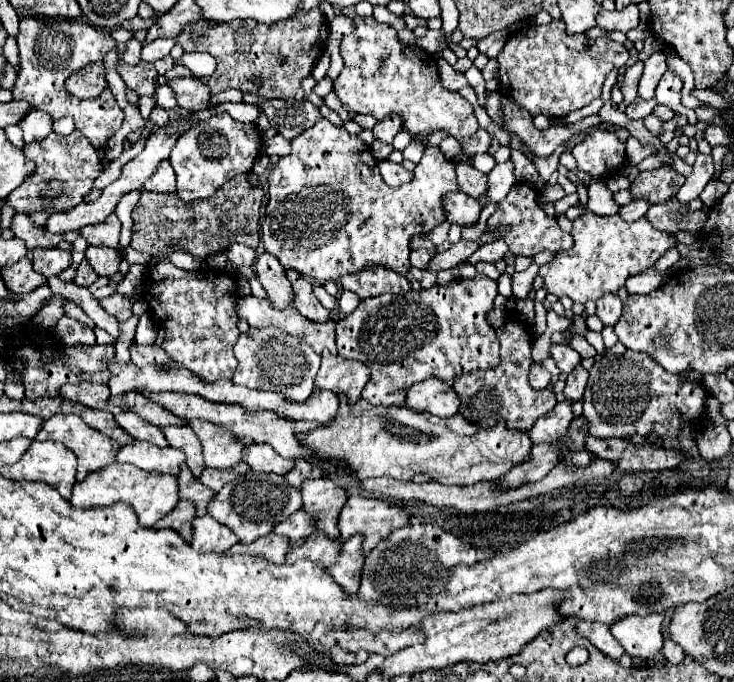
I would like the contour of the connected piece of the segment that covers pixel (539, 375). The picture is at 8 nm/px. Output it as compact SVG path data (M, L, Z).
M534 363L532 367L530 367L530 385L534 387L534 389L544 389L544 387L548 387L550 385L550 373L542 367L542 365L538 365L538 363Z

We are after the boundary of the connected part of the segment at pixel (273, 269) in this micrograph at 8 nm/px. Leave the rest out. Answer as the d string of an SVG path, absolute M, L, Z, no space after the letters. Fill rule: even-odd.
M262 253L256 263L254 263L254 271L258 281L262 283L262 287L268 293L268 301L272 307L284 309L290 307L294 301L294 291L292 285L286 277L286 269L278 263L278 259L274 259L274 255L270 253Z

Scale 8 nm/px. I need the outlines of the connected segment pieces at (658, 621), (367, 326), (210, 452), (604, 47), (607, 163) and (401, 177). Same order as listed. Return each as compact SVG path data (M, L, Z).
M650 613L650 615L626 615L610 625L614 639L624 647L628 655L646 659L650 665L664 663L662 649L662 621L666 613Z
M476 275L474 279L454 279L448 287L440 287L440 285L434 285L432 289L422 289L422 291L408 291L406 295L380 295L380 297L370 297L370 299L364 299L360 301L360 305L356 307L354 313L346 315L344 319L336 321L336 343L338 343L338 353L340 357L344 359L356 359L356 361L362 361L370 367L370 381L368 385L364 387L362 391L362 397L366 401L370 401L372 405L402 405L404 403L404 397L406 397L406 391L410 389L410 385L418 383L418 381L426 381L430 377L436 377L436 379L442 379L442 381L454 381L458 375L462 373L468 373L468 371L476 371L476 369L492 369L498 365L498 339L496 339L496 333L494 329L488 325L486 321L486 313L494 307L494 297L498 295L498 285L496 281L484 277L484 275Z
M202 419L188 421L188 427L198 435L202 443L206 467L226 469L226 467L234 467L234 463L240 463L244 445L230 431L220 429Z
M560 21L548 25L528 25L516 31L498 53L500 63L500 93L512 97L520 107L524 107L532 117L546 115L550 119L566 117L570 111L586 107L592 99L600 97L606 73L626 65L630 53L622 43L612 39L590 41L586 35L566 35L566 29Z
M594 131L582 143L574 145L572 155L578 163L578 169L590 173L592 177L602 177L618 171L624 163L624 143L612 131Z
M380 161L380 175L386 185L390 187L400 187L412 179L412 173L406 171L402 165L392 163L392 161Z

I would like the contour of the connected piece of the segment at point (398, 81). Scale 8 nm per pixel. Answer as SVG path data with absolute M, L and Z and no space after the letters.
M356 15L352 21L354 31L340 43L344 69L334 81L334 91L350 113L368 113L378 121L394 113L402 119L402 131L408 131L410 135L448 131L458 141L474 137L480 125L472 105L460 93L442 87L434 55L416 45L402 45L396 37L396 29L378 23L372 15Z

